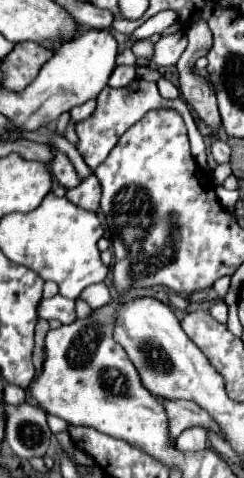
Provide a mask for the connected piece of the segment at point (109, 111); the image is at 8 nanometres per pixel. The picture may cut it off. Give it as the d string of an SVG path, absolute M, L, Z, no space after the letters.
M134 79L128 87L124 89L112 89L112 87L106 87L102 89L102 93L98 95L98 107L96 111L92 113L92 117L88 117L86 121L78 123L76 125L76 133L80 137L80 143L78 143L78 151L80 155L84 157L86 165L94 171L104 159L106 155L110 153L110 149L118 143L118 139L124 135L124 131L128 131L134 123L138 123L148 111L152 109L174 109L182 115L186 127L188 127L188 137L190 137L190 147L192 147L192 155L194 159L200 163L200 169L207 172L208 163L207 163L207 153L206 147L204 147L204 139L190 115L190 109L186 105L184 99L164 99L156 87L156 83L148 83L148 81L142 81L142 79Z

